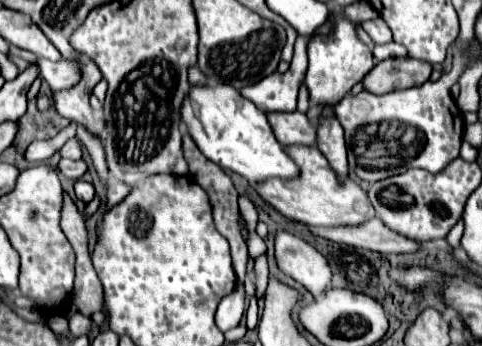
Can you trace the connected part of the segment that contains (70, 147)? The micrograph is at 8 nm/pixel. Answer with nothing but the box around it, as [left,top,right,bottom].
[61,136,81,160]

